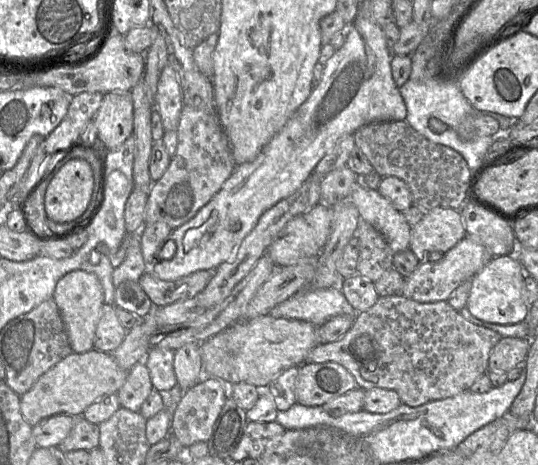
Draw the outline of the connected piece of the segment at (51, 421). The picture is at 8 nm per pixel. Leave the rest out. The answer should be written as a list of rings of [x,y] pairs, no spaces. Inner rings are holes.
[[[57,414],[40,421],[32,427],[33,437],[37,447],[58,447],[70,433],[74,417],[67,414]]]

